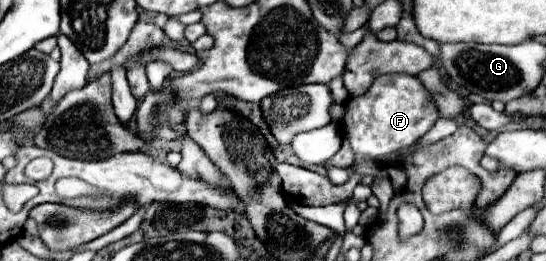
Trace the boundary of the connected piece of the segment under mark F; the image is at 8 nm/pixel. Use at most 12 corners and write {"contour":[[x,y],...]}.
{"contour":[[411,74],[349,98],[339,132],[357,166],[413,146],[439,118]]}

